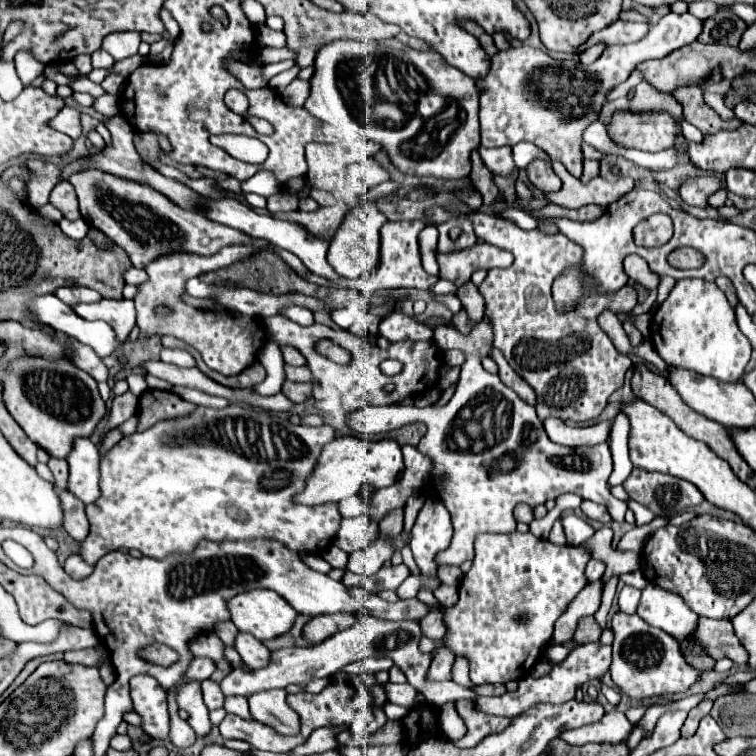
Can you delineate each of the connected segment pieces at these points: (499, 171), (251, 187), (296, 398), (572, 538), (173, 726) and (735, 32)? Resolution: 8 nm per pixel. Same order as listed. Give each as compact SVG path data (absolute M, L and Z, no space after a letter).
M480 147L478 149L484 165L494 173L494 175L512 175L514 171L514 161L512 161L512 153L510 153L510 147L498 147L498 149L486 149L486 147Z
M260 171L252 179L242 183L242 195L256 193L256 195L262 195L262 197L270 197L270 195L274 195L278 191L280 191L280 185L278 185L276 177L272 173L268 173L268 171Z
M286 381L282 385L282 393L294 403L304 403L312 395L312 383L290 383L290 381Z
M562 515L560 521L562 521L564 533L566 533L568 545L582 545L594 535L594 529L576 515Z
M173 689L167 695L168 711L170 711L169 741L178 748L187 748L196 741L196 733L184 719L180 719L178 705L176 705L176 693L177 689Z
M718 11L712 19L704 23L704 43L720 43L736 47L746 27L748 25L742 19L738 19L734 13Z

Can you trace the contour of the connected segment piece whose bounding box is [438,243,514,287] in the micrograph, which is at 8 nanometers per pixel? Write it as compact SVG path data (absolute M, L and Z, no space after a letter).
M476 243L474 247L456 251L452 255L438 255L440 277L454 281L458 287L470 281L472 273L478 269L507 268L513 261L514 257L510 252L490 243Z

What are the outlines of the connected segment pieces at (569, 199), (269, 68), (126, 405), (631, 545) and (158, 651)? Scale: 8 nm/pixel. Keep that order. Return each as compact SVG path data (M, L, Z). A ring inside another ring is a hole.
M552 161L552 167L554 171L558 171L558 177L562 179L564 185L558 193L546 193L546 199L566 209L580 209L584 205L608 207L610 203L626 195L626 191L634 189L632 177L618 177L612 181L604 177L594 177L588 183L582 183L580 179L572 177L560 161Z
M280 61L280 63L270 63L270 65L264 65L264 75L266 75L266 79L272 79L274 75L278 75L278 73L282 73L282 71L290 69L290 67L294 67L294 63L292 63L292 61Z
M130 391L124 393L124 395L120 395L120 397L114 397L112 409L110 409L110 415L108 415L108 425L104 427L104 431L102 431L102 435L100 435L100 441L106 437L108 431L112 431L112 429L116 429L118 425L122 425L122 423L134 413L136 403L138 403L138 399L136 399Z
M656 517L656 519L654 519L652 523L648 523L648 525L642 525L642 527L634 527L634 529L630 529L630 531L620 539L618 549L620 549L620 551L636 551L636 553L640 553L642 547L644 547L644 543L648 541L650 533L652 533L654 529L664 527L668 521L670 521L670 519L660 519L660 517Z
M160 643L144 647L142 651L138 651L138 655L146 657L148 661L158 663L158 665L172 665L174 661L178 661L178 653L172 647L166 647L166 645L160 645Z

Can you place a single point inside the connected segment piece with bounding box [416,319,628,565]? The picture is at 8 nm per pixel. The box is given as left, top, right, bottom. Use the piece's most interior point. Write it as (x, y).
(463, 439)

